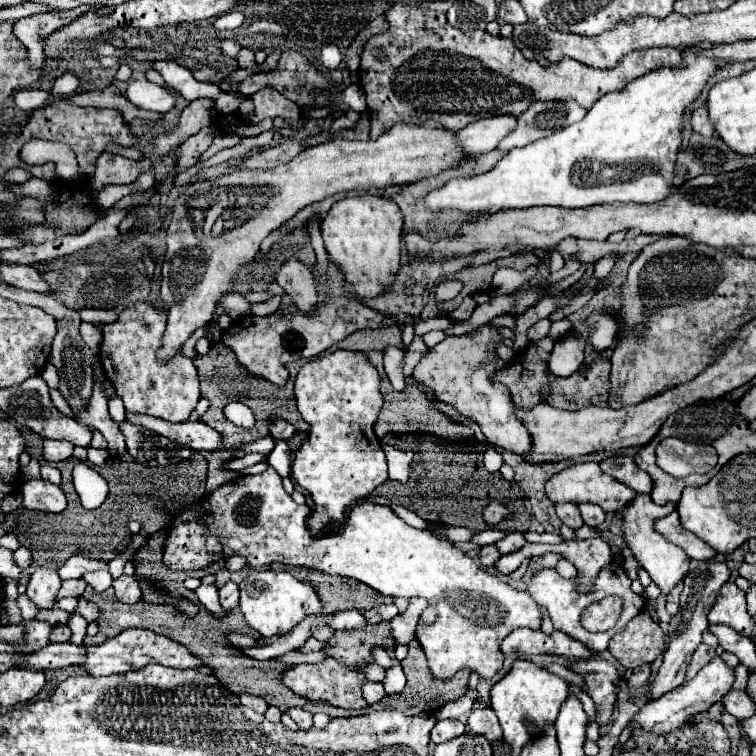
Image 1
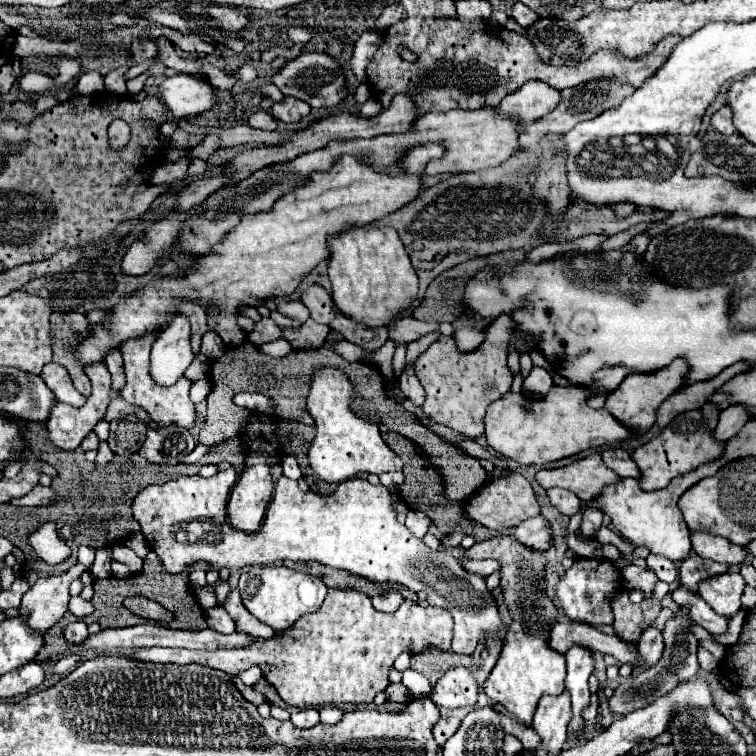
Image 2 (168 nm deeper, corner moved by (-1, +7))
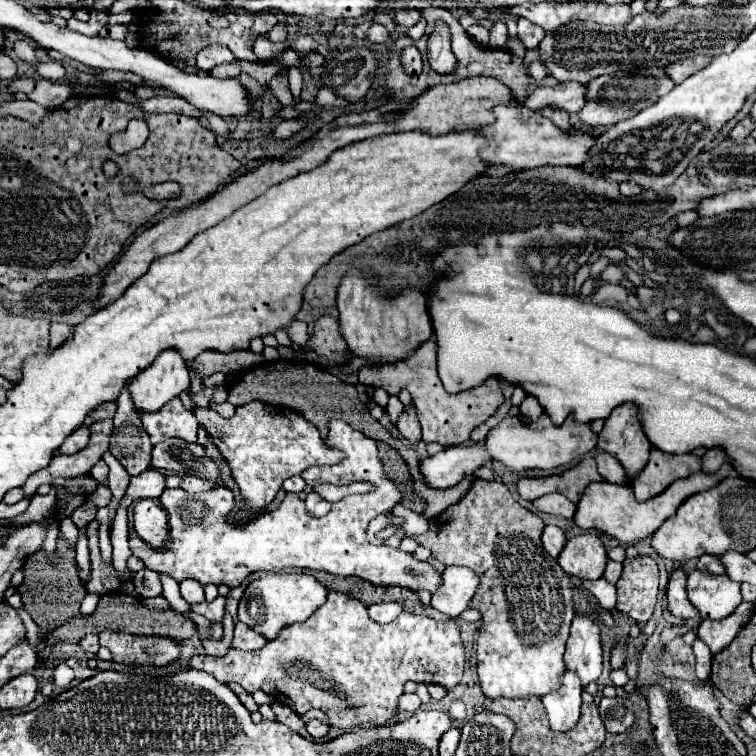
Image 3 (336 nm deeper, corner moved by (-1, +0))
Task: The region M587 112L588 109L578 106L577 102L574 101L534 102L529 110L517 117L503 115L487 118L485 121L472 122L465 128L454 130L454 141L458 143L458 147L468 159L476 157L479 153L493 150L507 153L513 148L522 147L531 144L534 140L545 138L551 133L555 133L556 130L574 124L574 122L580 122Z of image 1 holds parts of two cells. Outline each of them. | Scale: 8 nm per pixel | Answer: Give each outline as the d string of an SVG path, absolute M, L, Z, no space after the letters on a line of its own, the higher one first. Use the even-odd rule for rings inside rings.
M574 101L534 102L529 110L516 117L513 131L500 140L496 150L507 153L513 148L531 144L556 130L580 122L587 112L588 109Z
M503 115L487 118L485 121L472 122L471 124L454 130L454 141L468 159L476 157L479 153L496 150L500 140L513 131L516 117Z

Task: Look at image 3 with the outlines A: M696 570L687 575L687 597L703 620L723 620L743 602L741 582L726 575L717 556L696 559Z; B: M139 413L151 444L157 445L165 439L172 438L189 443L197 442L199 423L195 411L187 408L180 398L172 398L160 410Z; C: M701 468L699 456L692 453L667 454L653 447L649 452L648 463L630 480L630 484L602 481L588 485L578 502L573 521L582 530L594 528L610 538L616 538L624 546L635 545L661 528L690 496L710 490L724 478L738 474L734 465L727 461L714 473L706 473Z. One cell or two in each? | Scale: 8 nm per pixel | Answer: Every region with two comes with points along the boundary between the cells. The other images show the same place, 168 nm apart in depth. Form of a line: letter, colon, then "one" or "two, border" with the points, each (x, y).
A: two, border (697, 570), (713, 575), (724, 574)
B: one
C: two, border (700, 468), (685, 477), (675, 479), (658, 495), (643, 501), (634, 497), (630, 484)

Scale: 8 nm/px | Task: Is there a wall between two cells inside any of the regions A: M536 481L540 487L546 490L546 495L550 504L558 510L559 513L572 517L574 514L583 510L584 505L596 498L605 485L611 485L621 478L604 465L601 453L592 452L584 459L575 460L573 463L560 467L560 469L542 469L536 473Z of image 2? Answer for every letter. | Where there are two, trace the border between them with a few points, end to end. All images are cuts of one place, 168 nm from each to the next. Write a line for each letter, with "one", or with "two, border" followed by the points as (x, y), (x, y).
A: two, border (546, 490), (553, 486), (566, 488), (584, 504)

